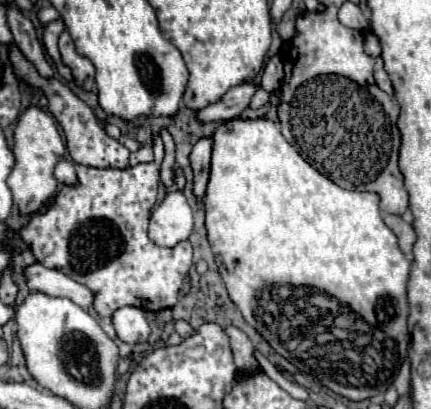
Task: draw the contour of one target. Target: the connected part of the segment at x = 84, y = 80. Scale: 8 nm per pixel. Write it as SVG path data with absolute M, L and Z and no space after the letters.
M63 32L59 36L59 52L61 52L63 62L73 70L75 84L81 86L83 90L91 90L95 84L95 66L85 56L79 56L75 52L75 46L73 46L69 32Z

